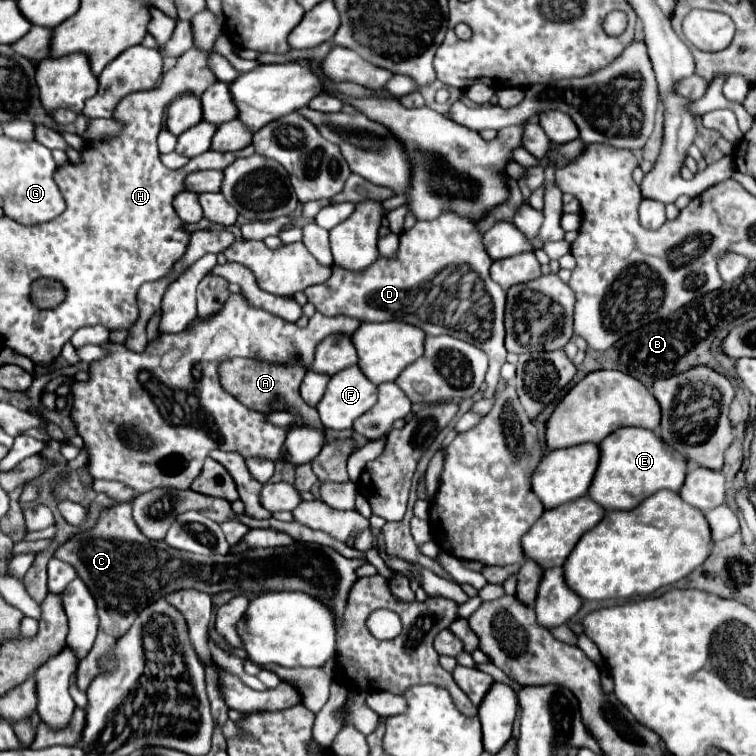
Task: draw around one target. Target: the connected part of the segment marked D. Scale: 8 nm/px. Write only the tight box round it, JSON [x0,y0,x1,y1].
[305,209,507,397]

